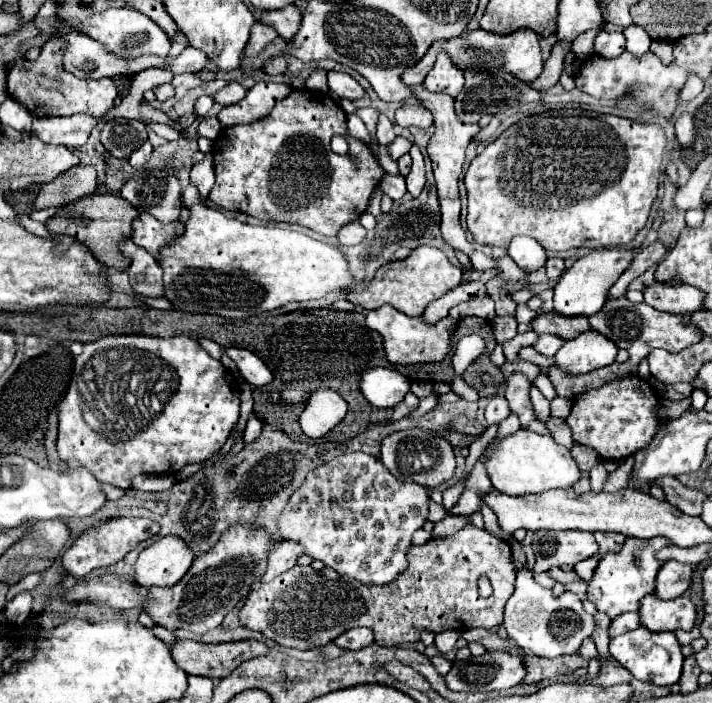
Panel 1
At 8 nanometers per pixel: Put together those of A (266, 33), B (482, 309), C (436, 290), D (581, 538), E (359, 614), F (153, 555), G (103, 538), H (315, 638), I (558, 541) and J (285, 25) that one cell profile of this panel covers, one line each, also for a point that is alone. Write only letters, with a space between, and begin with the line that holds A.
A
B
C
D I
E H
F
G
J

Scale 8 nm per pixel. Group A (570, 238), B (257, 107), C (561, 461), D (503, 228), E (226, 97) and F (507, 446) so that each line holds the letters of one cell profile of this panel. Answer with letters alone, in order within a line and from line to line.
A D
B
C F
E

